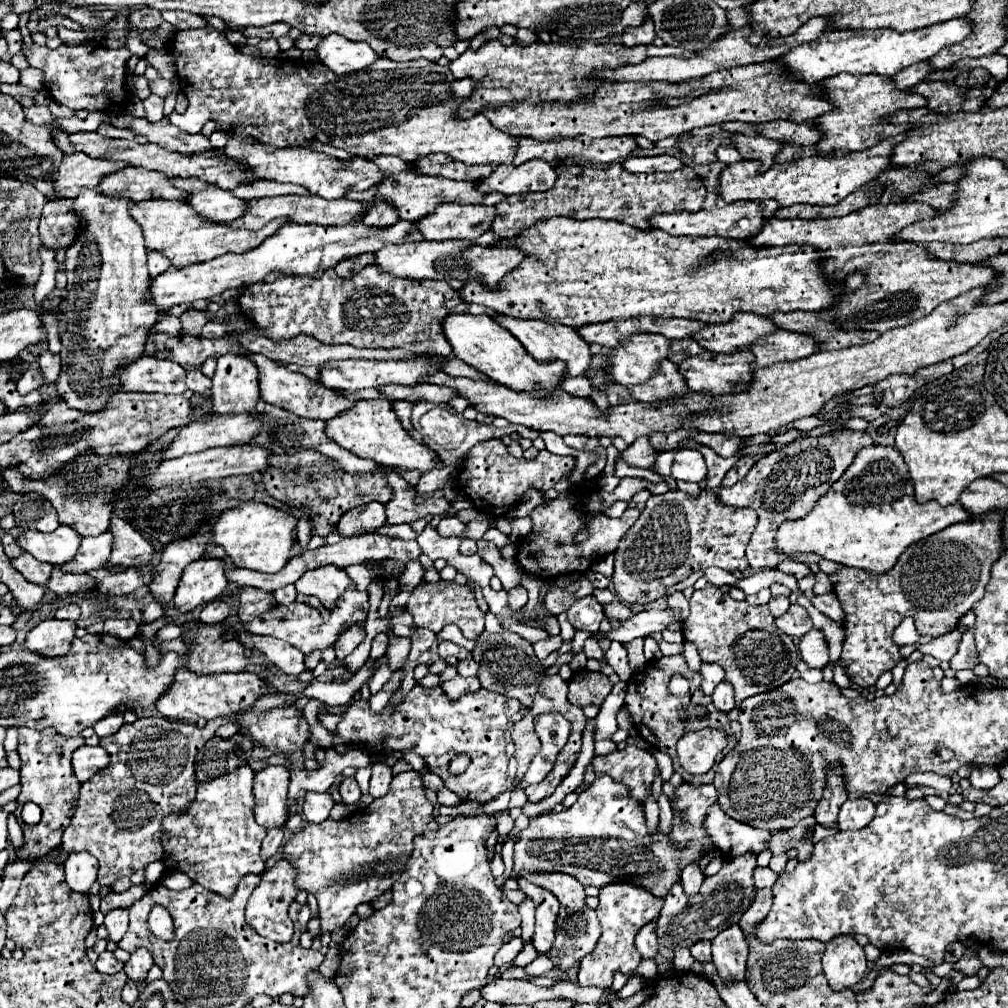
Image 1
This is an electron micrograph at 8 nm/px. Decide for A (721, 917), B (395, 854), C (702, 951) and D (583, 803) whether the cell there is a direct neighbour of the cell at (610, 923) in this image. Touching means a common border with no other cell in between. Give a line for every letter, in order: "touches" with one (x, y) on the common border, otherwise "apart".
A: touches (660, 909)
B: apart
C: apart
D: touches (634, 884)

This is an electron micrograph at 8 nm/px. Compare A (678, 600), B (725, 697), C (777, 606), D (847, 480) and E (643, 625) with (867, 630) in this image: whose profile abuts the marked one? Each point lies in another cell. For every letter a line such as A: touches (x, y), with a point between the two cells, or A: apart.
A: apart
B: apart
C: apart
D: touches (936, 532)
E: apart

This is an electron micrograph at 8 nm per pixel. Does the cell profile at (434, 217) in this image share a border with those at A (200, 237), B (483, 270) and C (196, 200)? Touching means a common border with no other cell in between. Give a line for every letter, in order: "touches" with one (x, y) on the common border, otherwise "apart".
A: apart
B: touches (447, 239)
C: apart

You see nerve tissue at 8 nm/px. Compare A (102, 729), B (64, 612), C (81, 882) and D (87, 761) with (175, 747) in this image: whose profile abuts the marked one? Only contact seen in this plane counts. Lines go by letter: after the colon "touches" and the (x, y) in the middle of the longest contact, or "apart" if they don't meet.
A: touches (112, 733)
B: apart
C: touches (92, 856)
D: touches (103, 766)

